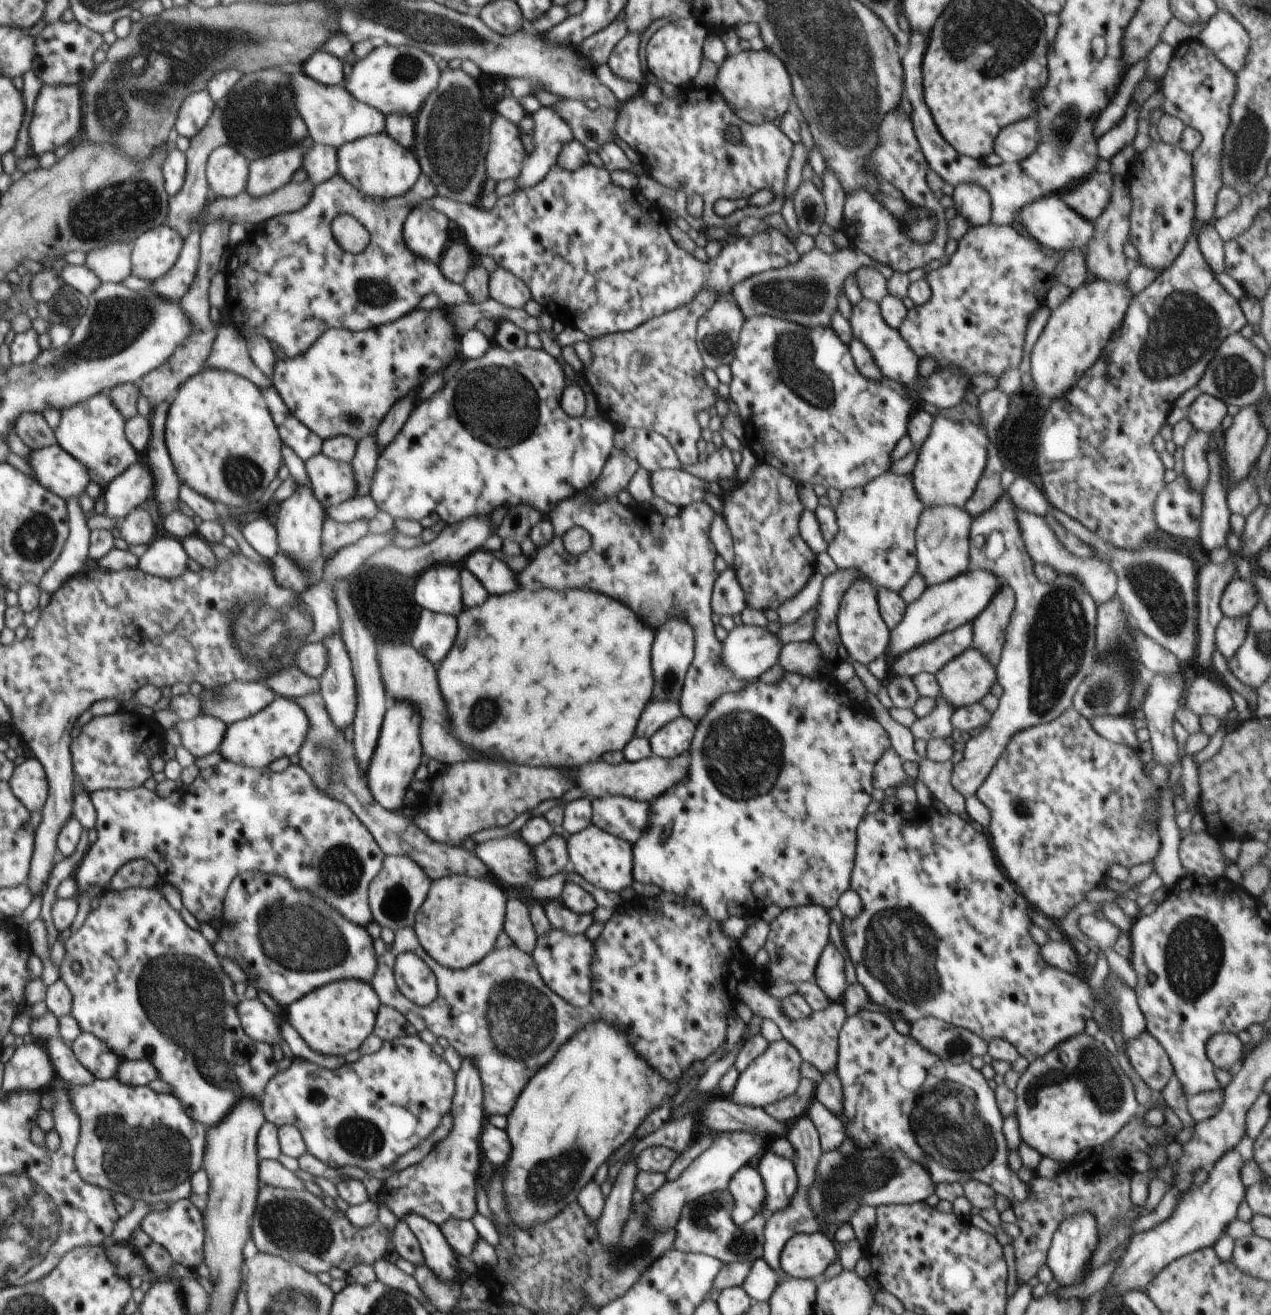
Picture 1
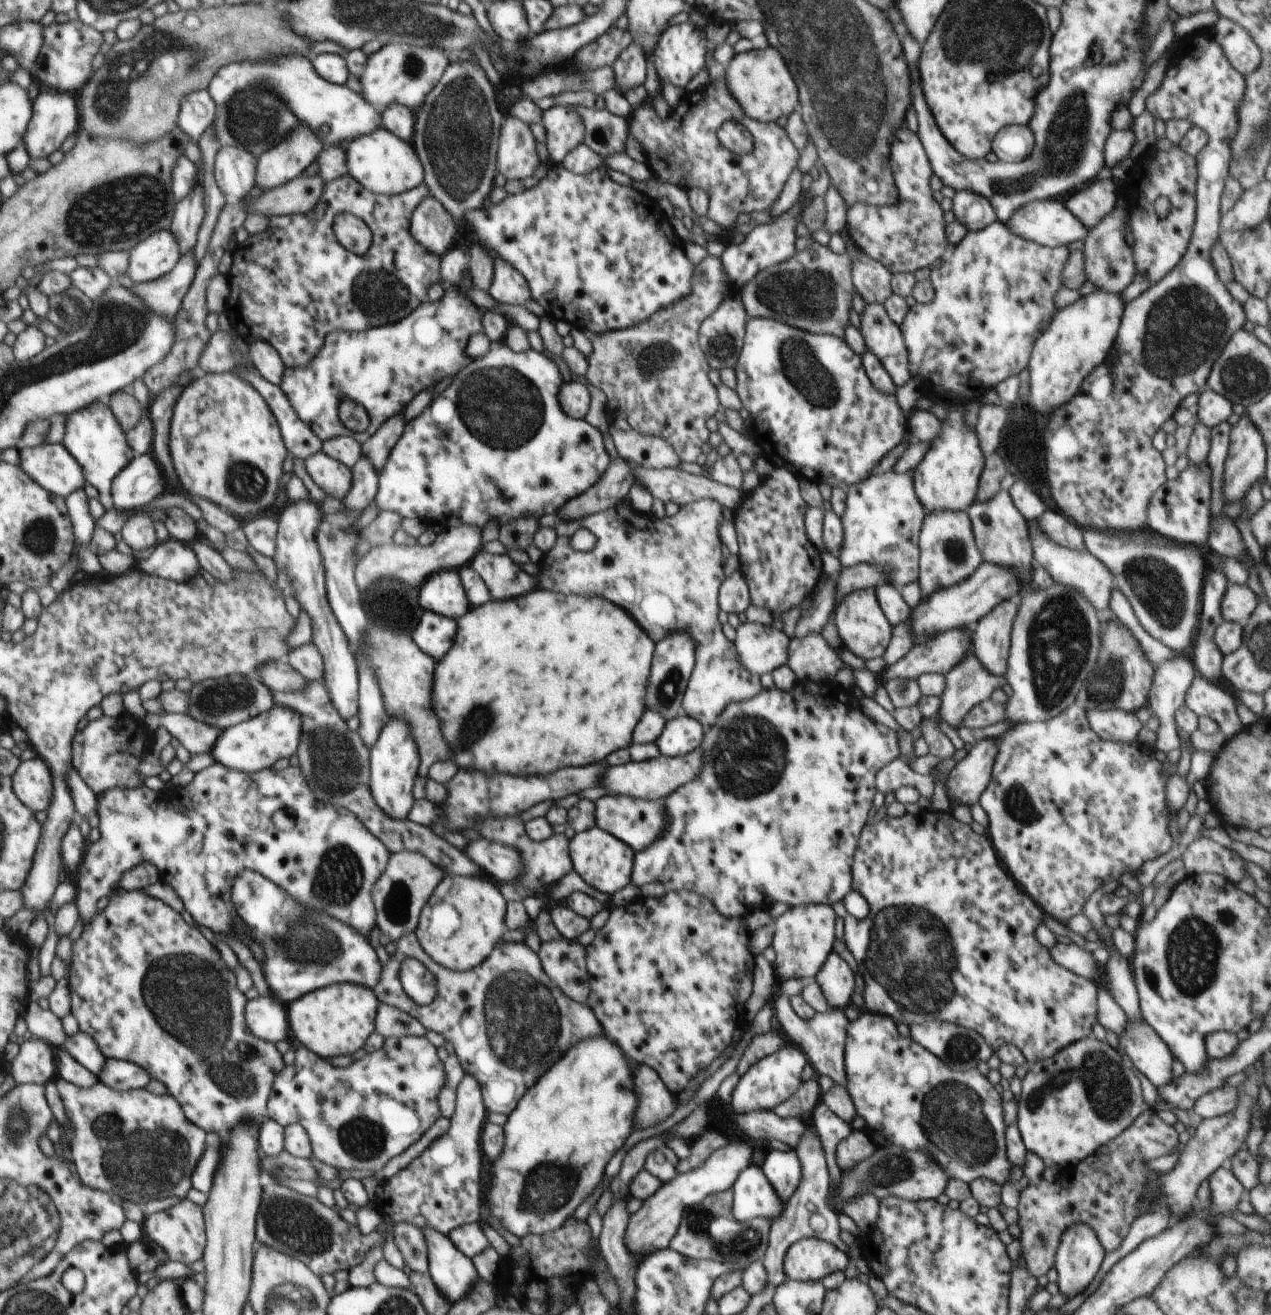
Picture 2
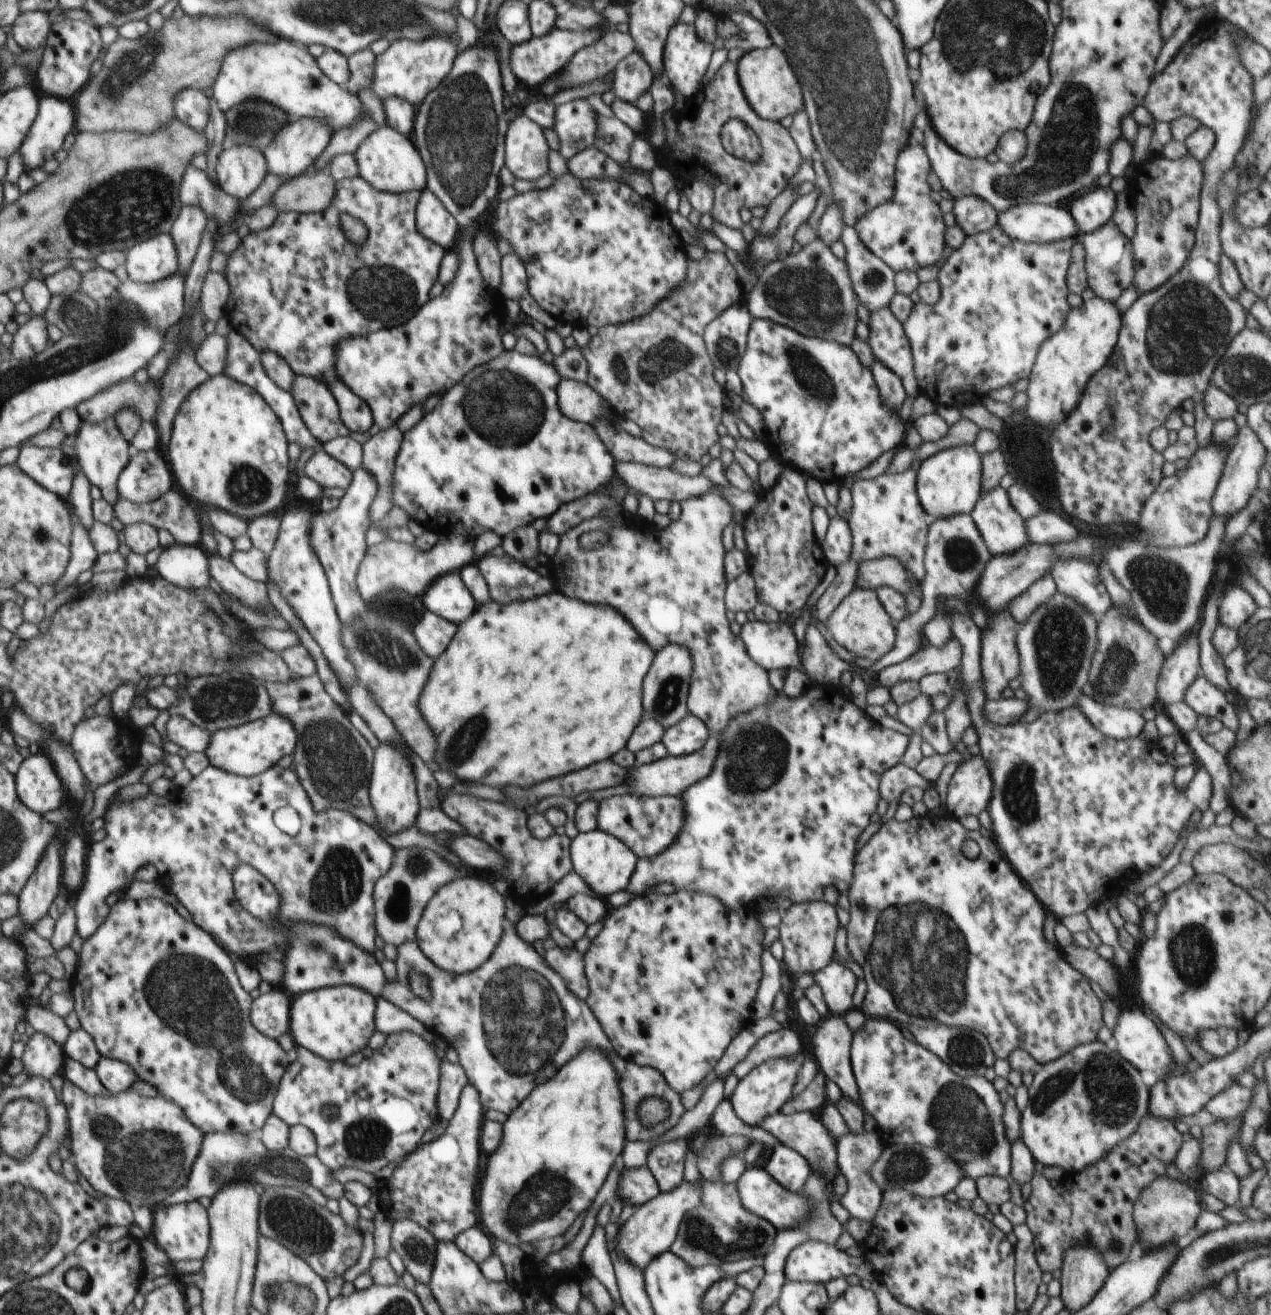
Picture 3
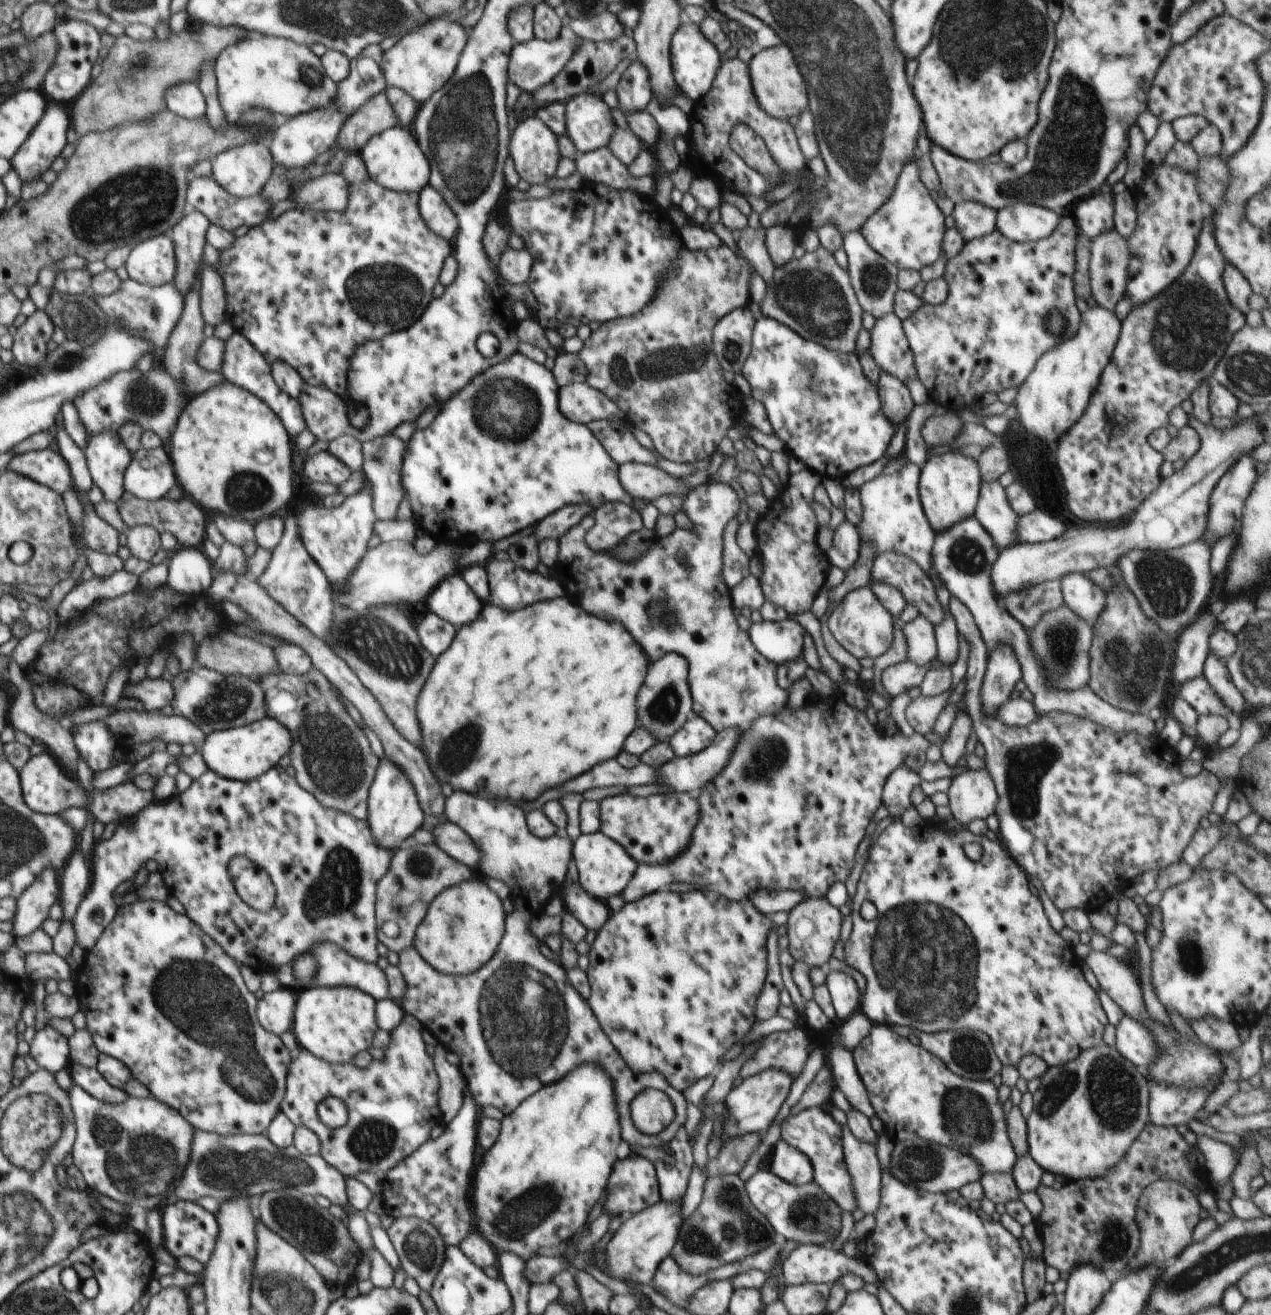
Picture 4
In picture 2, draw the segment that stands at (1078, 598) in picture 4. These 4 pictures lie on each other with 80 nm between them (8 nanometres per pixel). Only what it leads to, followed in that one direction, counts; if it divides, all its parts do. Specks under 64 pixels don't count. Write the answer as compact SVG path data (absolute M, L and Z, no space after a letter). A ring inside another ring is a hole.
M1028 520L1026 524L1028 524L1028 532L1030 532L1033 563L1040 564L1052 576L1055 583L1062 584L1062 586L1072 586L1074 590L1078 590L1096 608L1096 611L1109 608L1112 590L1117 587L1116 578L1109 568L1106 568L1102 562L1099 562L1087 551L1076 552L1060 546L1058 542L1052 542L1050 536L1046 536L1046 532L1042 532L1038 528L1036 520Z

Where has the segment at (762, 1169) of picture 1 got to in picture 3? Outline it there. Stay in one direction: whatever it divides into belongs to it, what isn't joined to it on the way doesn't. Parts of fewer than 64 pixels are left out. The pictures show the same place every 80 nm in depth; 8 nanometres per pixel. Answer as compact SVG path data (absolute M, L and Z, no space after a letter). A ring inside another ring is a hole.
M783 1143L772 1148L770 1153L766 1172L790 1192L802 1191L811 1176L810 1164L796 1150Z

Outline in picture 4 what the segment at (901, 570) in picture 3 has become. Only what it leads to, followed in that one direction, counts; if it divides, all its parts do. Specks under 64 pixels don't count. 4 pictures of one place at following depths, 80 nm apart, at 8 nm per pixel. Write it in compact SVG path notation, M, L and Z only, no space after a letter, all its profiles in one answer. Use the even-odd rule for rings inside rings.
M888 551L876 556L870 574L870 583L874 582L894 586L904 596L906 603L916 606L920 615L932 625L944 620L944 610L938 604L931 576L922 572L914 560L908 560L903 554Z

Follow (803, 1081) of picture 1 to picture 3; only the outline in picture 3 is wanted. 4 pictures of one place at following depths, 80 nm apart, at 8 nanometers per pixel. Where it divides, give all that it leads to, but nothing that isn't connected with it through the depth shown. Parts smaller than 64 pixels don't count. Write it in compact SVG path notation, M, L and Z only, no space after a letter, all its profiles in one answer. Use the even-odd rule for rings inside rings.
M818 1071L811 1084L796 1098L789 1099L782 1106L780 1113L785 1116L807 1111L817 1113L827 1097L827 1081L828 1079L825 1075L821 1071Z

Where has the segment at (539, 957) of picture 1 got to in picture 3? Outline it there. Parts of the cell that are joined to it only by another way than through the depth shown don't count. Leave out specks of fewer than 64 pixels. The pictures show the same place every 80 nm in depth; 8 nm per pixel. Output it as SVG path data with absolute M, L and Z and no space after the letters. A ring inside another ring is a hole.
M558 946L546 950L547 964L565 980L566 987L578 999L586 1001L589 996L589 981L585 974L585 963L582 954L573 949L570 953Z

